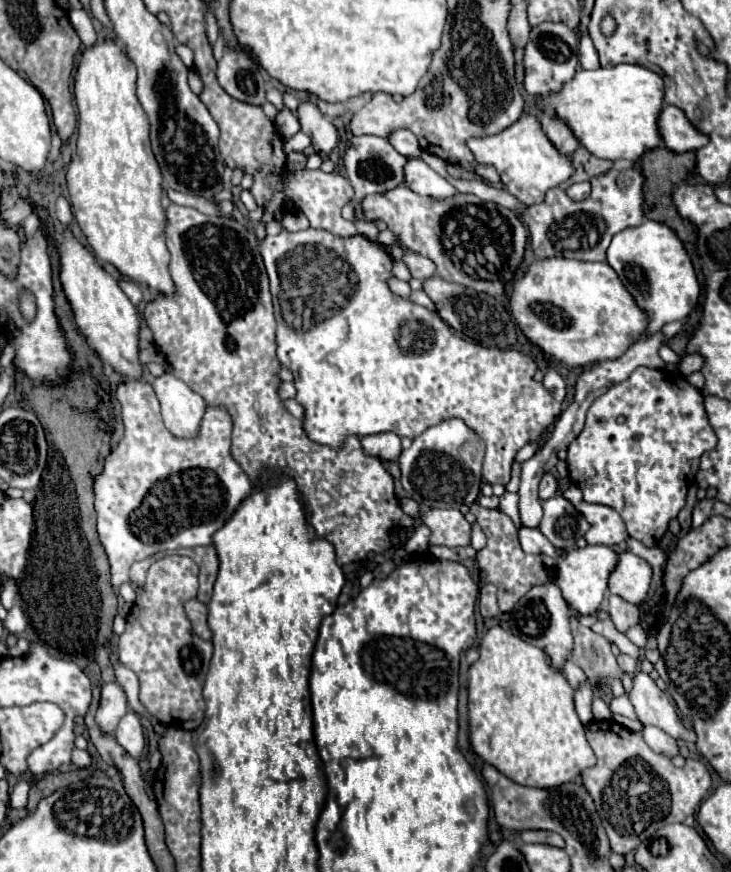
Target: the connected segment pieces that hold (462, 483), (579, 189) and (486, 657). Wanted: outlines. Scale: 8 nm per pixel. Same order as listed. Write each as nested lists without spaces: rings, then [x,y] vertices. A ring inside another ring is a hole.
[[[445,419],[415,437],[409,449],[403,449],[399,457],[401,485],[407,491],[407,497],[415,499],[423,509],[459,509],[461,505],[471,505],[481,491],[483,455],[485,443],[471,427],[461,419]]]
[[[585,181],[585,183],[573,183],[567,187],[567,195],[573,199],[573,201],[581,201],[581,199],[587,199],[591,193],[591,185]]]
[[[491,627],[479,645],[479,659],[469,667],[469,729],[473,751],[505,777],[527,787],[559,787],[595,765],[595,753],[585,739],[585,727],[573,707],[573,689],[565,675],[551,667],[549,655],[503,627]]]

